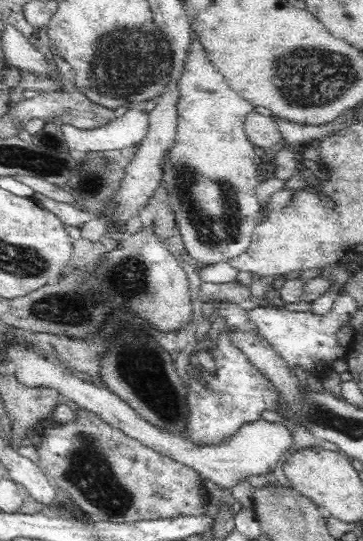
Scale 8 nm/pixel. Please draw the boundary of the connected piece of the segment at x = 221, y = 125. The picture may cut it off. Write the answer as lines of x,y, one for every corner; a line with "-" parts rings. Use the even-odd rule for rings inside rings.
190,28
189,35
191,43
187,48
182,72
176,81
176,128
172,142
164,149
160,159
160,186
167,193
175,225
185,244
184,257
190,264
211,265
221,262
223,258
243,253
251,243
255,225
262,220
256,190
260,184
257,175
263,168
258,149
245,131
247,115
256,111
254,105
226,83
215,64
209,60
197,32

